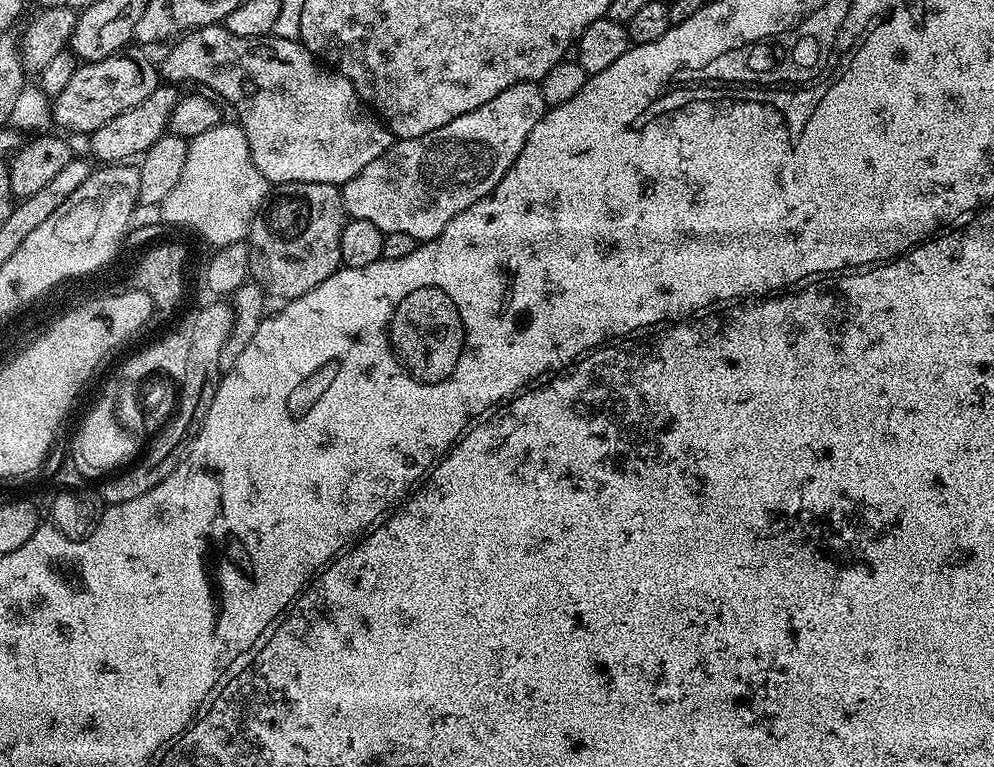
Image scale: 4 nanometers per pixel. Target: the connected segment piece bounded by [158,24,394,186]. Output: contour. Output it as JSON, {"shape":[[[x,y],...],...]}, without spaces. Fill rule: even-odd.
{"shape":[[[211,24],[205,28],[196,28],[192,32],[185,32],[171,45],[172,49],[164,56],[164,61],[159,61],[158,71],[165,81],[180,86],[184,79],[193,80],[196,84],[205,84],[209,93],[226,98],[237,111],[237,118],[241,130],[246,134],[246,142],[250,146],[250,154],[254,158],[254,166],[258,166],[261,174],[267,178],[269,185],[279,186],[282,184],[297,184],[298,182],[326,182],[343,186],[347,180],[354,178],[374,158],[386,154],[386,150],[392,143],[394,137],[387,124],[360,99],[360,95],[354,90],[354,86],[342,73],[325,66],[317,57],[312,55],[309,48],[305,48],[299,40],[287,40],[277,36],[259,36],[258,38],[238,38],[238,34],[230,34],[230,30],[220,24]]]}

